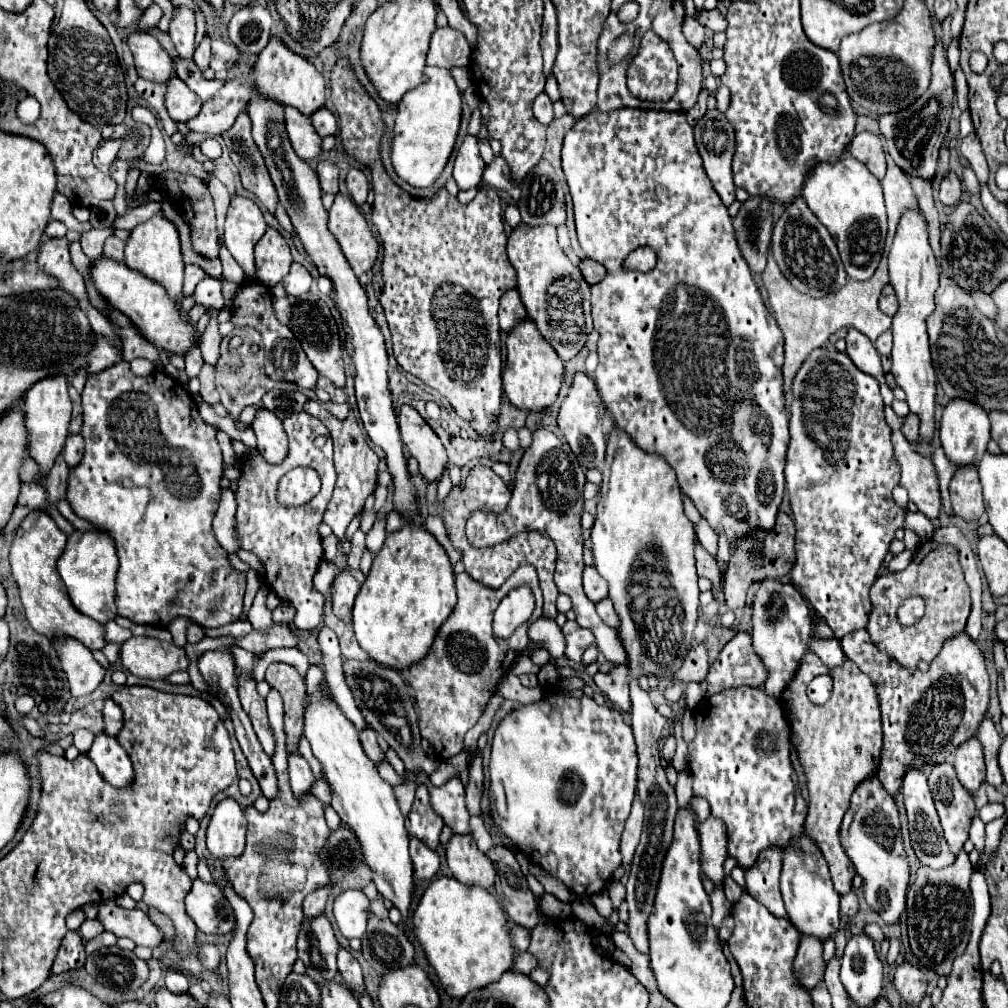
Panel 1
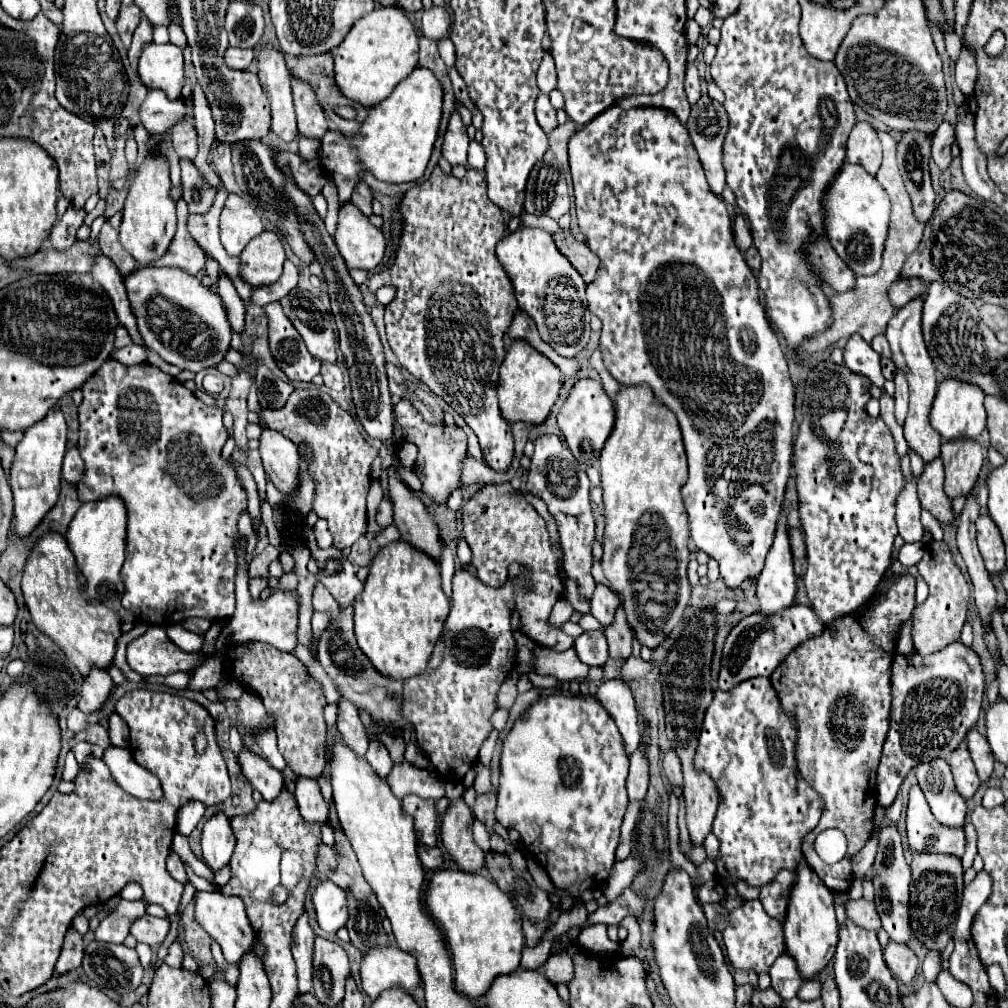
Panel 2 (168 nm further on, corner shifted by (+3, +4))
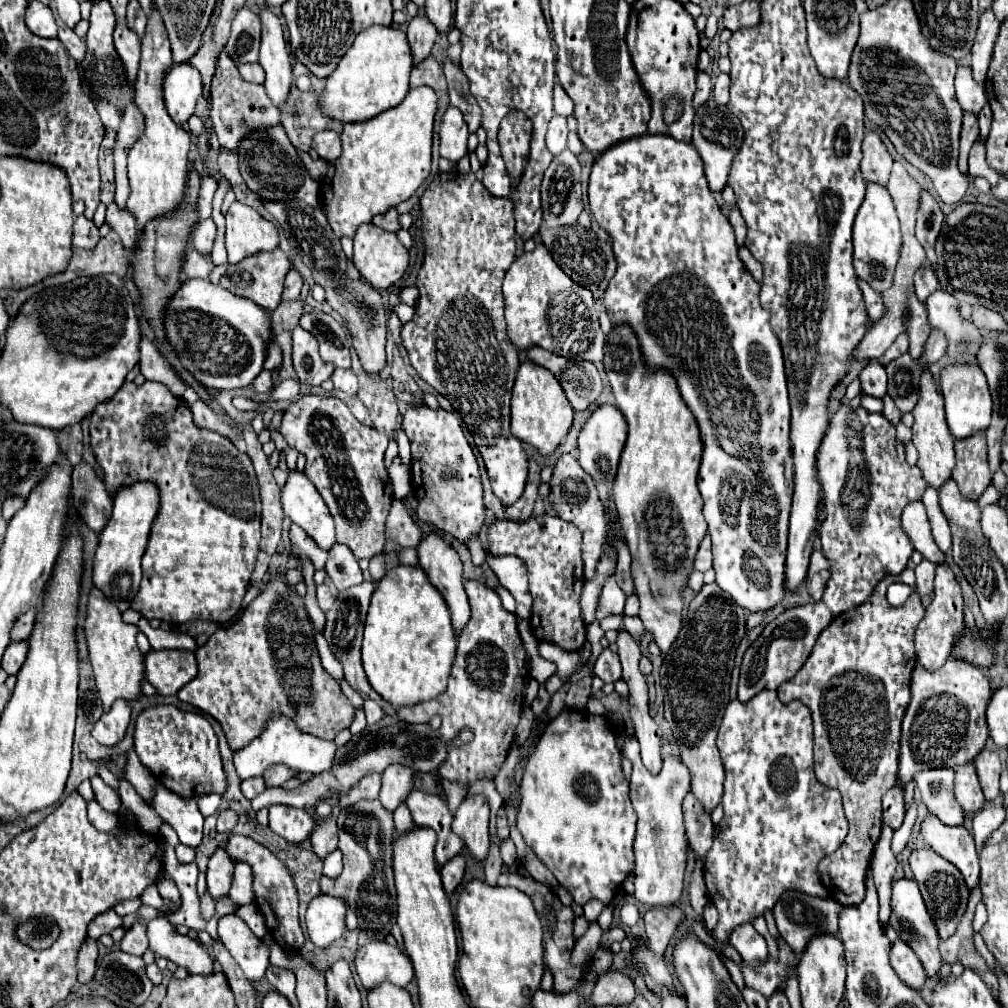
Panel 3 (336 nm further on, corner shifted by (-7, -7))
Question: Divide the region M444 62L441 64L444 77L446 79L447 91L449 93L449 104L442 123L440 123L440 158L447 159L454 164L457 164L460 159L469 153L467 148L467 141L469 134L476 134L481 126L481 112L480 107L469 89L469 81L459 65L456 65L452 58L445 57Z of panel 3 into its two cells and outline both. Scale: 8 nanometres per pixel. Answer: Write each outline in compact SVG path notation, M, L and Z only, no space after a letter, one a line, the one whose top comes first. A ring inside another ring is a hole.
M445 57L441 64L449 93L449 104L462 112L469 134L476 134L481 126L480 107L469 89L469 81L459 65L452 58Z
M448 104L440 123L440 158L447 159L457 164L460 159L469 153L467 141L469 131L464 122L462 112L458 107Z

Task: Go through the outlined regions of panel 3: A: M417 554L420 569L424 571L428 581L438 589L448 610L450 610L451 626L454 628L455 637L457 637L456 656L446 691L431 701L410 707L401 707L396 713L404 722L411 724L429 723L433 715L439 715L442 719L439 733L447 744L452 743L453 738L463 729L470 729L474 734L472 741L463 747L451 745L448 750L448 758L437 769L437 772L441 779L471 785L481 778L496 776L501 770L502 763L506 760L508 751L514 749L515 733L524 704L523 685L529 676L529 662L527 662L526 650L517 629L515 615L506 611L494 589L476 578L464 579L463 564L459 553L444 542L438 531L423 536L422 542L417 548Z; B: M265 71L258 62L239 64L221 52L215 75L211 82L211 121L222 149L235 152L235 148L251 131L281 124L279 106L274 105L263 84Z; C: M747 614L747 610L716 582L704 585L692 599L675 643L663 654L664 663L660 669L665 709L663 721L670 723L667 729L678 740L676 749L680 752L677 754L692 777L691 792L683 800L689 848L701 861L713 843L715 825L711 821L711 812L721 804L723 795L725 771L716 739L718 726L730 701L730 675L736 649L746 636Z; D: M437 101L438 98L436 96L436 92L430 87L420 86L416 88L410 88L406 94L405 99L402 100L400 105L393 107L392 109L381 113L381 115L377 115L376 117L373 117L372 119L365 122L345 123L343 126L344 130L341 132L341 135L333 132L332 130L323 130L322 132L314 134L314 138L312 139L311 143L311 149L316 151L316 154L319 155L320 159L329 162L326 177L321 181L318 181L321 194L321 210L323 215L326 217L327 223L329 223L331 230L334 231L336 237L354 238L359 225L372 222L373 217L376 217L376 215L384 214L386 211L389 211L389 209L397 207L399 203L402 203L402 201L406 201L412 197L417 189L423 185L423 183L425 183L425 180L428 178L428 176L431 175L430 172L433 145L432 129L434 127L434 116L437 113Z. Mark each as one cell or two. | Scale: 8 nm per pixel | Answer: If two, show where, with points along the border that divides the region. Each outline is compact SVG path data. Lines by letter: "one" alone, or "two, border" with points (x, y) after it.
A: two, border (464, 579), (463, 587), (468, 600), (470, 615), (468, 622), (457, 638)
B: two, border (238, 65), (238, 72), (244, 79), (262, 85)
C: two, border (690, 792), (702, 807), (710, 812)
D: two, border (341, 135), (341, 152), (329, 163)

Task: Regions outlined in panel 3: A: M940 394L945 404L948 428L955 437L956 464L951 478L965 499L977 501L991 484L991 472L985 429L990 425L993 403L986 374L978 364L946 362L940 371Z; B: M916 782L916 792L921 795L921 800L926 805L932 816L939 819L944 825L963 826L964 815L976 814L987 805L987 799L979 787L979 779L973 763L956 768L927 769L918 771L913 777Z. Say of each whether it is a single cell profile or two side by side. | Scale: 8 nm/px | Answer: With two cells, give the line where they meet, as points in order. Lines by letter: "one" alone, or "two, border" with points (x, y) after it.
A: two, border (984, 431), (980, 430), (955, 440)
B: two, border (955, 768), (952, 781), (953, 794), (964, 813)

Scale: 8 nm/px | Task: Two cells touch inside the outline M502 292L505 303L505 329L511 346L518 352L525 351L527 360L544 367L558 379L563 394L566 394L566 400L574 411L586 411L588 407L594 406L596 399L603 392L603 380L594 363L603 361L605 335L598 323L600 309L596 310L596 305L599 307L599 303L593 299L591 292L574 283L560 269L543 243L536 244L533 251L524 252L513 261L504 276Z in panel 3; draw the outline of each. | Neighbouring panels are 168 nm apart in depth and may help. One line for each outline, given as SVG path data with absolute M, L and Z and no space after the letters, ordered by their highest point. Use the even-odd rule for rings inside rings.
M543 243L513 261L504 276L502 292L507 338L515 350L528 352L539 347L569 360L603 361L605 335L598 323L598 301L560 269Z
M539 347L526 353L527 360L544 367L558 379L574 411L586 411L596 404L603 392L603 380L594 363L583 359L569 360Z

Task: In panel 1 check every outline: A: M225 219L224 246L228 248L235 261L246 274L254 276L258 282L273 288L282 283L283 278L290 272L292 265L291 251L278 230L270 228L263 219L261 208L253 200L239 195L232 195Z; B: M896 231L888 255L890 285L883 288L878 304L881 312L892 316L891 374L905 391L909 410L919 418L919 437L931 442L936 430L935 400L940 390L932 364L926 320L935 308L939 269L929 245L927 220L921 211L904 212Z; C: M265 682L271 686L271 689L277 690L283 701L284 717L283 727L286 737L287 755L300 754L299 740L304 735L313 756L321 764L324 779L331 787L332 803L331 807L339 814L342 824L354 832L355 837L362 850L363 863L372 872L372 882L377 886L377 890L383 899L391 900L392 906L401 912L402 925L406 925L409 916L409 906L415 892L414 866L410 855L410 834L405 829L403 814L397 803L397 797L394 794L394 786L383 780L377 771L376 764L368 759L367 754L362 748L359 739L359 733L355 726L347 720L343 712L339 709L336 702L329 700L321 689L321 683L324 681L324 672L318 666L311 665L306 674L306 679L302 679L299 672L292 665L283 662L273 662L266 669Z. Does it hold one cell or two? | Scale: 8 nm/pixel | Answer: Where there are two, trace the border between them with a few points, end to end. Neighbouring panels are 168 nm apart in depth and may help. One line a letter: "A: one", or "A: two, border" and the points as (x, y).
A: two, border (267, 226), (264, 234), (253, 247), (254, 275)
B: two, border (889, 285), (894, 289), (898, 304), (898, 308), (892, 317)
C: two, border (305, 680), (307, 706), (303, 712), (304, 734)

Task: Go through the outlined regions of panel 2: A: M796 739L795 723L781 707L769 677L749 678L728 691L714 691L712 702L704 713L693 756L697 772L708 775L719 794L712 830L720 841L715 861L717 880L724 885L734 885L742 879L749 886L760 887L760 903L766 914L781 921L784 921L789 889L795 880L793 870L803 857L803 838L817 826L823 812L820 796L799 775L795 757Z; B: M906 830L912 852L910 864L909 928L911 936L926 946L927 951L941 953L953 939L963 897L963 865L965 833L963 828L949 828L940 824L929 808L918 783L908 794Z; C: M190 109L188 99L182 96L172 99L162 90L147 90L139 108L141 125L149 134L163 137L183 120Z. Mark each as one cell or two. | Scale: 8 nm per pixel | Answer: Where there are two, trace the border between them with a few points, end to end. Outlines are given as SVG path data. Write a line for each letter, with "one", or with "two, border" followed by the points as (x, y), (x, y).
A: two, border (792, 871), (784, 868), (780, 869), (770, 880), (758, 886)
B: two, border (912, 853), (955, 853), (960, 858)
C: one

